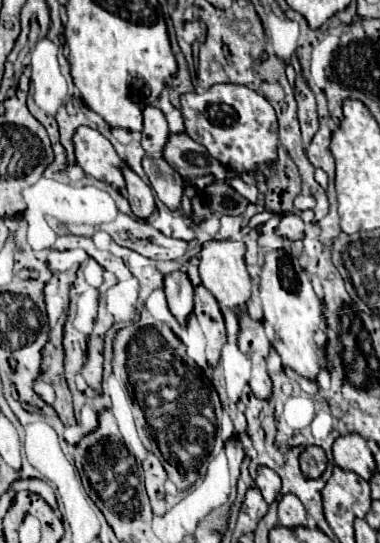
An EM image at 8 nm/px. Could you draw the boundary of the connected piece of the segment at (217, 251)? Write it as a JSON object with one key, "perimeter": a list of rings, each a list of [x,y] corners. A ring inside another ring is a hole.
{"perimeter":[[[210,239],[202,245],[200,251],[200,279],[202,285],[218,299],[218,303],[230,307],[230,309],[238,309],[242,307],[248,299],[250,299],[250,275],[246,271],[246,263],[244,263],[244,243],[240,241],[232,241],[232,239]]]}

